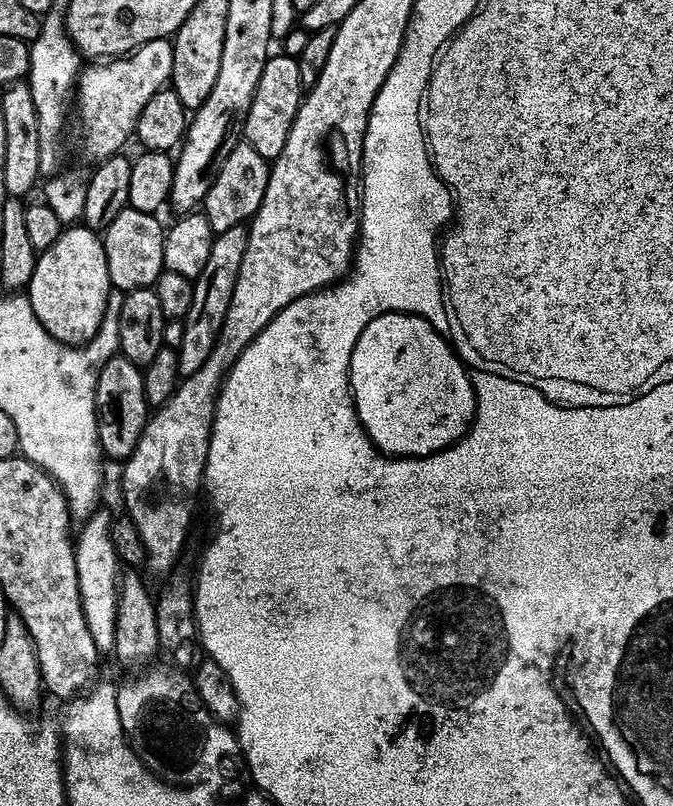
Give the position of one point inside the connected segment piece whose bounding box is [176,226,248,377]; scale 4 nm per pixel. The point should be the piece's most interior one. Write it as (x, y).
(212, 290)

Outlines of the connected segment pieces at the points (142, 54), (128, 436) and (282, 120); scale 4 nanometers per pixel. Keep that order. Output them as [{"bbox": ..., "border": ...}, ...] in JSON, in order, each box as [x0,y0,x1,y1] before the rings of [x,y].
[{"bbox":[74,40,174,162],"border":[[[151,40],[136,48],[126,56],[105,59],[103,62],[92,62],[81,71],[80,79],[76,81],[74,93],[75,111],[80,111],[80,124],[84,127],[84,152],[93,156],[93,161],[99,162],[107,156],[115,156],[120,148],[136,131],[138,114],[142,114],[142,106],[154,98],[154,94],[160,91],[171,81],[172,67],[174,66],[174,54],[172,53],[172,40]]]},{"bbox":[96,355,150,462],"border":[[[122,355],[111,356],[98,374],[96,387],[96,429],[100,450],[105,457],[124,462],[138,446],[150,417],[150,406],[144,393],[144,373],[141,365]]]},{"bbox":[242,54,302,161],"border":[[[272,54],[269,55],[266,66],[262,66],[262,78],[258,78],[250,110],[244,119],[242,136],[266,161],[277,160],[282,154],[282,146],[286,146],[286,138],[290,138],[290,126],[294,126],[294,118],[298,114],[302,99],[301,82],[299,62],[294,57]]]}]

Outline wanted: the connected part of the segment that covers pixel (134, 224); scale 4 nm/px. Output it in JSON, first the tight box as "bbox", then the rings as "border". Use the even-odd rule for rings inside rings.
{"bbox":[102,207,166,293],"border":[[[127,207],[123,208],[118,214],[118,218],[114,218],[114,222],[110,222],[110,226],[104,229],[102,239],[106,250],[106,270],[110,274],[110,282],[115,291],[125,293],[139,288],[153,287],[159,276],[165,272],[164,233],[166,228],[163,223],[160,225],[160,218],[159,215],[151,212]]]}

